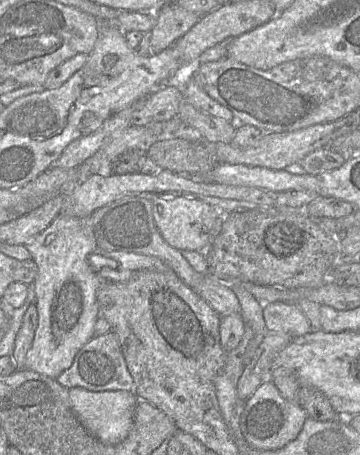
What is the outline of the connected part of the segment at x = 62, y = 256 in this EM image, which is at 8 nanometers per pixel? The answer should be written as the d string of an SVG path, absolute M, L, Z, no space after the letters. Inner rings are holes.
M59 214L41 233L26 243L38 271L35 282L35 303L38 323L30 350L26 355L25 368L56 379L68 369L77 352L94 337L94 325L100 316L97 291L105 282L90 266L89 256L98 250L89 218Z

